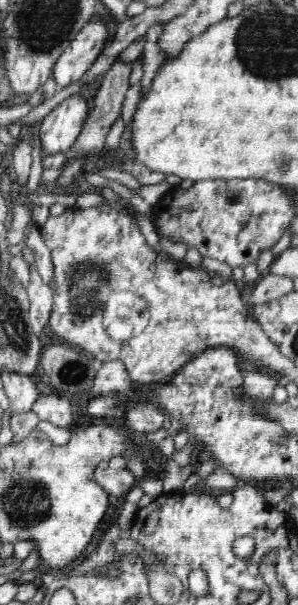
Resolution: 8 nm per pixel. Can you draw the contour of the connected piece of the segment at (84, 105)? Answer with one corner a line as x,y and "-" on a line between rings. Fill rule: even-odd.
71,95
43,118
38,137
44,155
71,150
81,134
90,109
89,98

